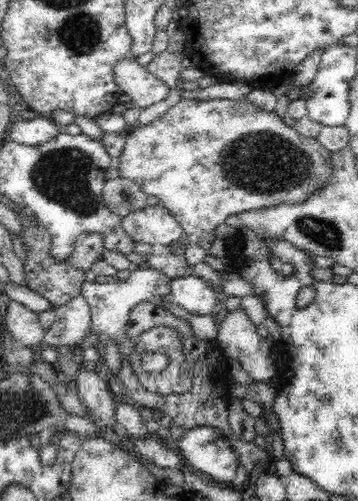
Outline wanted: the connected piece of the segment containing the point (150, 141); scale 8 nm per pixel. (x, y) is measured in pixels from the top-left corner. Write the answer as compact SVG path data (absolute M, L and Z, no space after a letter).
M182 98L147 125L126 131L126 143L118 162L120 176L134 180L147 196L157 196L159 204L177 218L185 235L211 244L213 230L225 218L248 210L264 209L281 203L303 202L329 180L331 153L315 138L301 136L275 111L267 112L246 100Z

